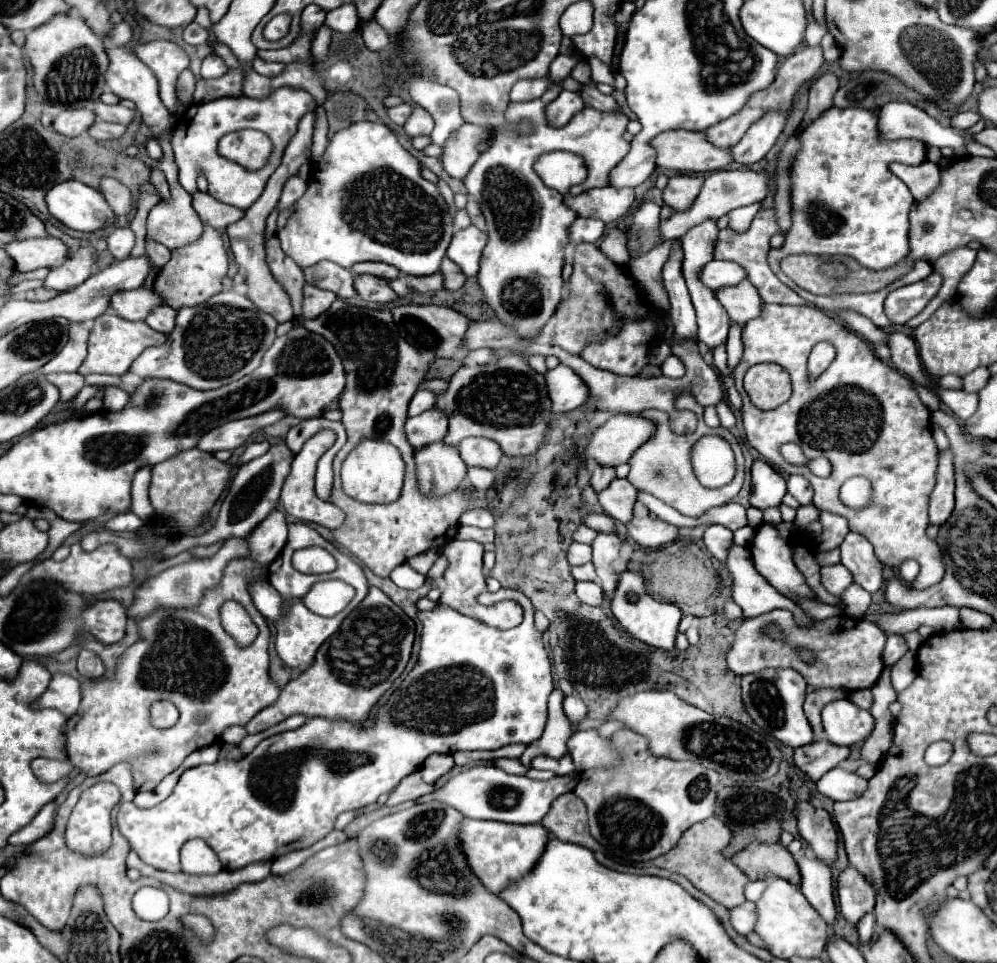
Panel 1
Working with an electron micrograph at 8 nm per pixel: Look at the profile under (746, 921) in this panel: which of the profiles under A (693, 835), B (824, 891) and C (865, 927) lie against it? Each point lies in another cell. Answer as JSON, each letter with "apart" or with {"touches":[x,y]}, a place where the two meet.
{"A":{"touches":[737,905]},"B":"apart","C":"apart"}

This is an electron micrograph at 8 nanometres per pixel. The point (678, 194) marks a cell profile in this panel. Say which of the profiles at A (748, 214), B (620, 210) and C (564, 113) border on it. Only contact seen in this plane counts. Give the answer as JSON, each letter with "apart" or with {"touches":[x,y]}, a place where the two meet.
{"A":"apart","B":"apart","C":"apart"}

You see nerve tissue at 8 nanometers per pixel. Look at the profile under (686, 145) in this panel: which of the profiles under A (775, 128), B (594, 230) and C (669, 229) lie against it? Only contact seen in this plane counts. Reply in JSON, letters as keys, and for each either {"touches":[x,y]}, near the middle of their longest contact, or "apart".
{"A":{"touches":[732,155]},"B":"apart","C":{"touches":[718,170]}}

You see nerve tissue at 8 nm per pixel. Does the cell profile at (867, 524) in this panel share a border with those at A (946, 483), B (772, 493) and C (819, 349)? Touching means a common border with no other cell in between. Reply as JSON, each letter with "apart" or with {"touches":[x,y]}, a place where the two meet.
{"A":{"touches":[932,488]},"B":{"touches":[772,465]},"C":{"touches":[809,355]}}

